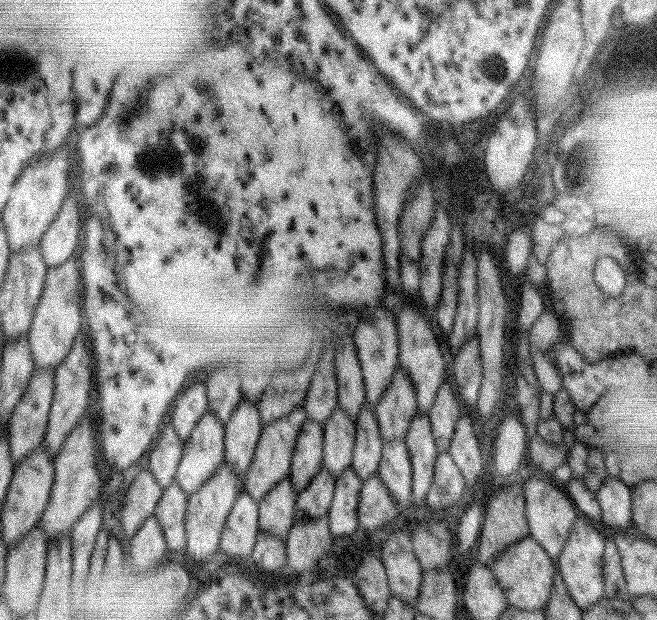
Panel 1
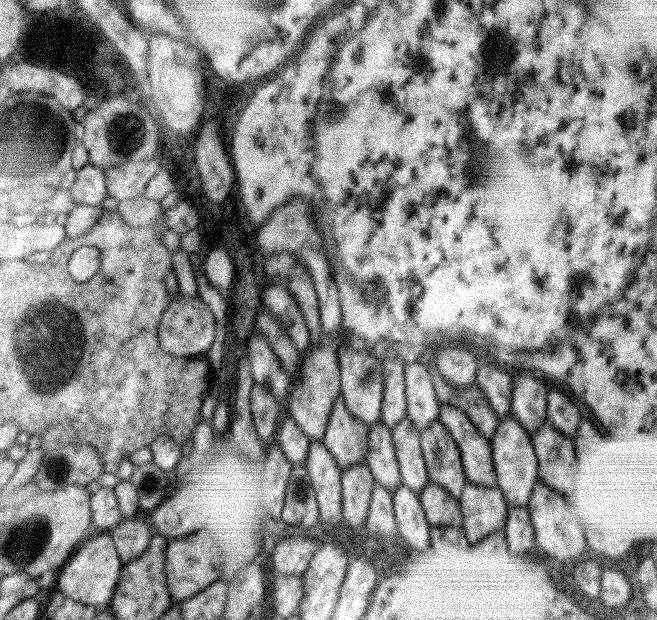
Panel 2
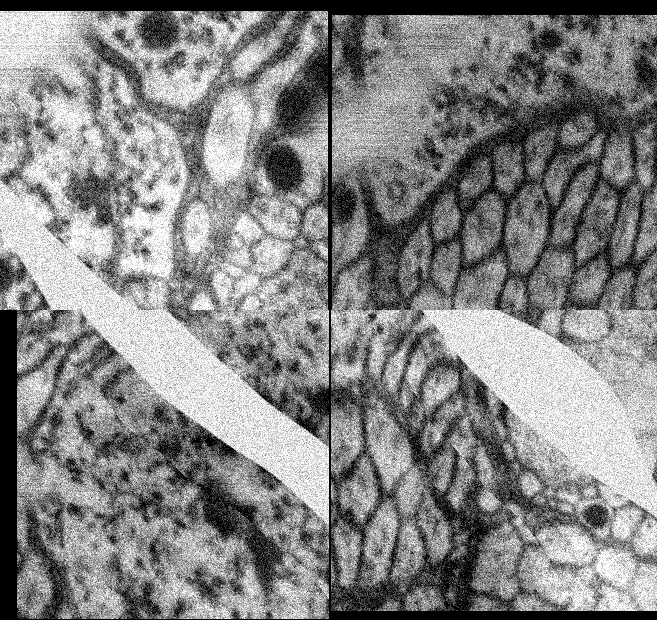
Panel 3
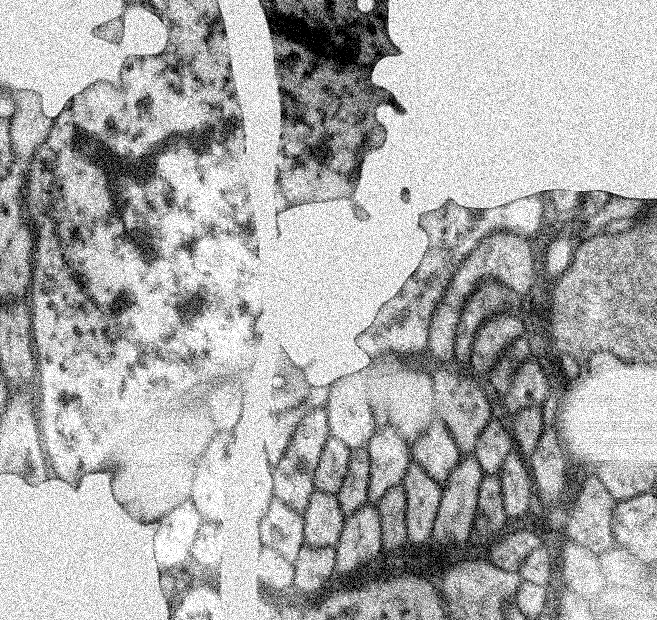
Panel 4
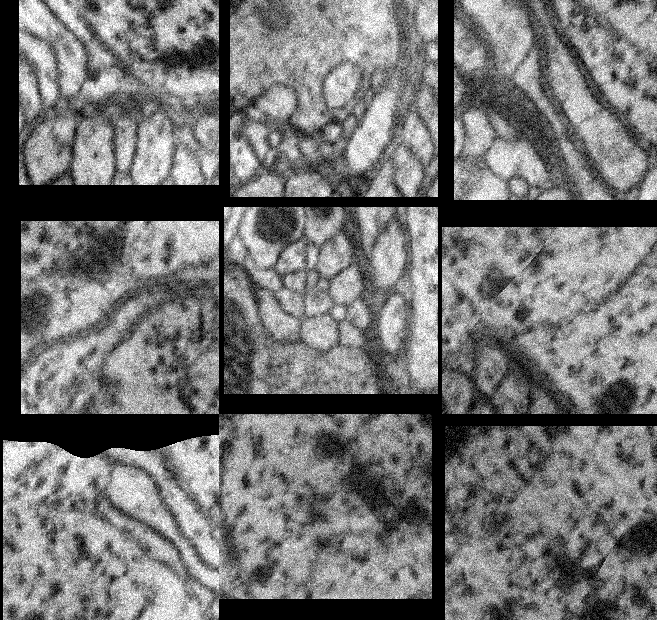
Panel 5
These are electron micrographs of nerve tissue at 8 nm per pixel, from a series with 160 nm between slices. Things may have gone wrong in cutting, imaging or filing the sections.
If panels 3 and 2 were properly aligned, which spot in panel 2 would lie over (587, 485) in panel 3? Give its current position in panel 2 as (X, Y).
(148, 453)

